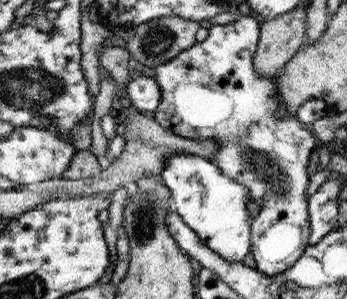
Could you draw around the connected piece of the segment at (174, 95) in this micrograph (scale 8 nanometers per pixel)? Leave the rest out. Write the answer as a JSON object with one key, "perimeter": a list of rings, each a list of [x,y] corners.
{"perimeter":[[[240,16],[230,24],[214,25],[203,42],[183,50],[166,64],[154,66],[153,79],[160,87],[161,101],[152,116],[178,136],[192,140],[213,138],[217,142],[214,162],[221,167],[222,174],[245,186],[249,200],[261,206],[252,220],[252,248],[249,250],[256,260],[256,270],[266,276],[276,276],[290,270],[309,245],[311,226],[306,190],[311,171],[308,166],[310,154],[319,142],[294,115],[279,113],[283,102],[277,91],[278,76],[270,78],[256,74],[253,61],[260,34],[258,21]]]}

